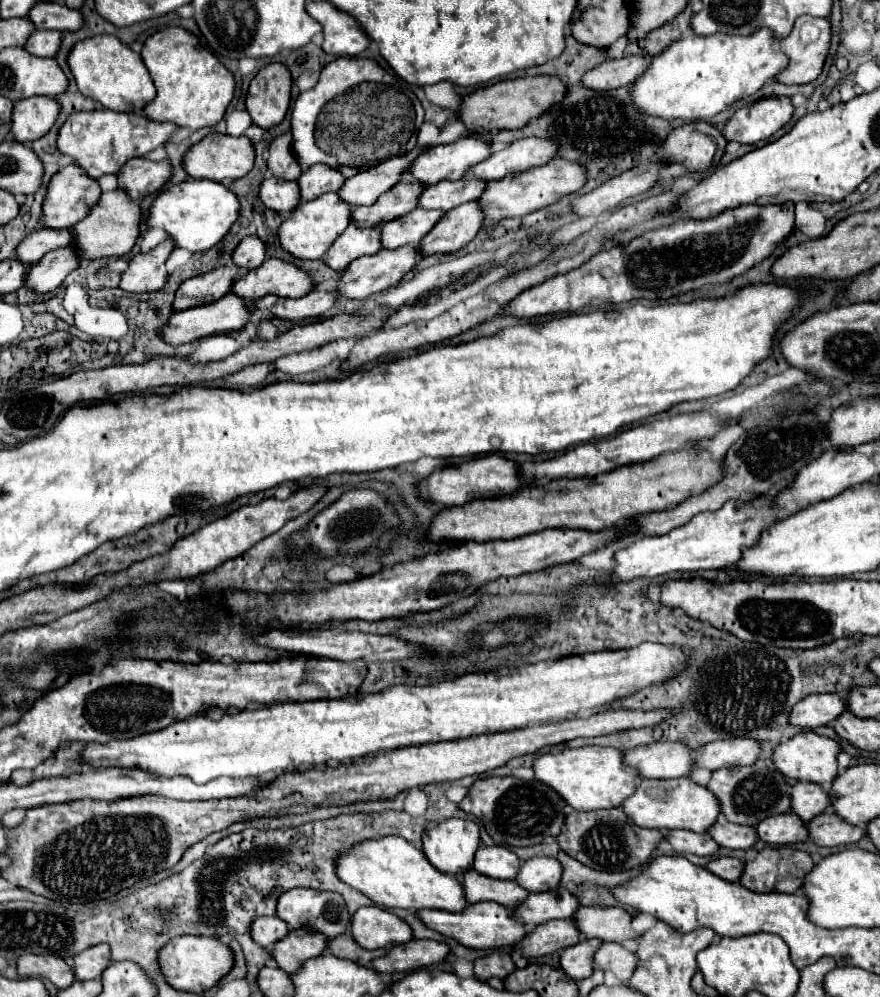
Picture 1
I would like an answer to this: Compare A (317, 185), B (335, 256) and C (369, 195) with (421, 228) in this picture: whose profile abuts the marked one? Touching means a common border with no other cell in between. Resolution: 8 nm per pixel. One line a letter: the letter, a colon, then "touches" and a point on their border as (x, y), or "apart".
A: apart
B: touches (380, 238)
C: apart

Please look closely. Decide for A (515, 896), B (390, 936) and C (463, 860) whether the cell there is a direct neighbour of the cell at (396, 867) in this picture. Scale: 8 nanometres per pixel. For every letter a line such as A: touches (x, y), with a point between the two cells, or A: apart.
A: touches (462, 892)
B: touches (384, 907)
C: touches (435, 867)

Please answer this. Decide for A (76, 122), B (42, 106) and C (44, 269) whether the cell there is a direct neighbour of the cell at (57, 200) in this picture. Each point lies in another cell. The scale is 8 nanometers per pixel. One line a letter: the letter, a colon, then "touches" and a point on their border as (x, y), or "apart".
A: touches (84, 171)
B: apart
C: apart

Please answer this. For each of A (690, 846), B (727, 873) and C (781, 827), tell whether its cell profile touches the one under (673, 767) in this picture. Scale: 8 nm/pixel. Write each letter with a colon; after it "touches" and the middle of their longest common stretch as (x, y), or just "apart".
A: apart
B: apart
C: apart

